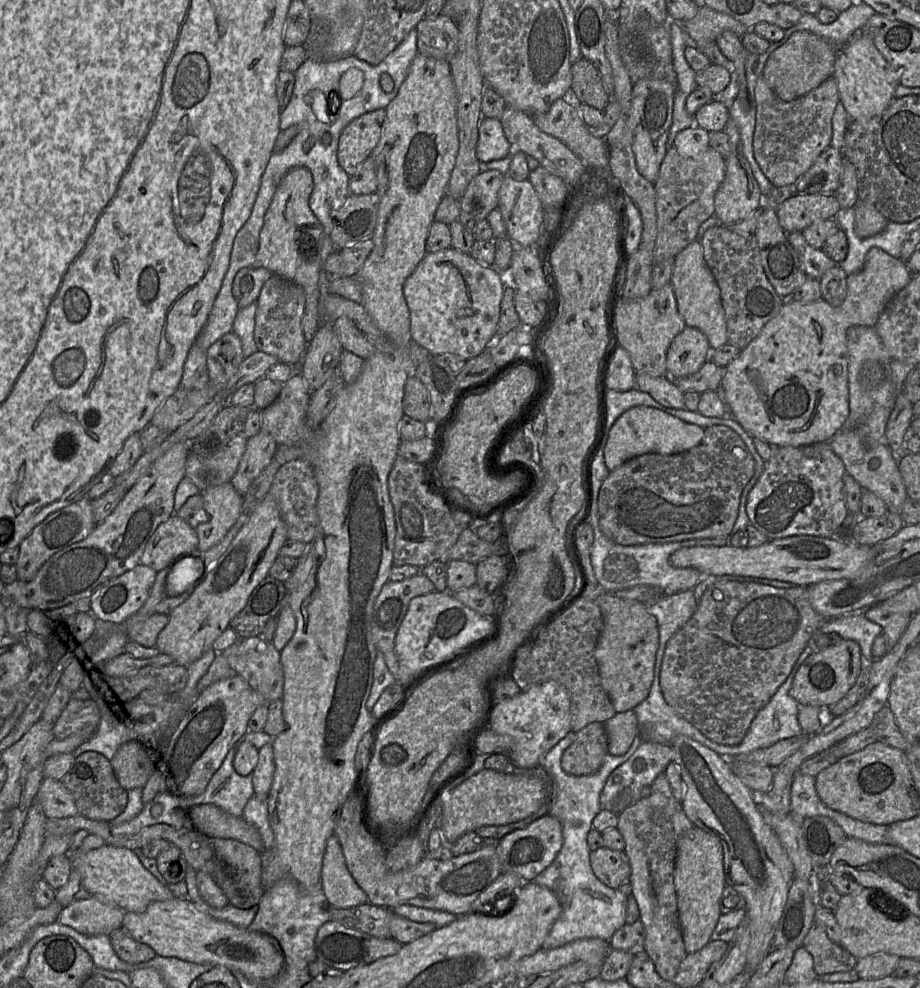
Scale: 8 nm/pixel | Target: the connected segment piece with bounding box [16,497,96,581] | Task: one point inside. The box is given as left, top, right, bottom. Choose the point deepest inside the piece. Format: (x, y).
(73, 523)

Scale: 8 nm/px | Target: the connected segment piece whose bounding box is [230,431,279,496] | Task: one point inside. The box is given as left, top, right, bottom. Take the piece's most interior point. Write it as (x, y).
(260, 449)

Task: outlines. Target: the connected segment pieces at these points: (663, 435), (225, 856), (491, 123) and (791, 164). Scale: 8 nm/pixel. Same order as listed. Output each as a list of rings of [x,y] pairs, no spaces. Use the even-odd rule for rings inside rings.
[[[645,405],[634,406],[623,412],[612,425],[604,449],[605,464],[613,471],[626,461],[646,454],[675,454],[698,445],[704,436],[704,429],[687,423],[660,409]]]
[[[156,824],[145,827],[134,835],[110,836],[105,844],[136,851],[147,843],[158,839],[166,840],[178,847],[189,868],[196,872],[208,873],[222,889],[232,906],[239,909],[249,909],[259,905],[265,892],[261,880],[261,853],[238,840],[214,838],[195,829],[175,829],[166,824]]]
[[[483,117],[478,127],[476,155],[480,162],[505,158],[514,149],[507,140],[499,119]]]
[[[761,75],[755,87],[755,98],[754,157],[774,187],[794,186],[831,144],[832,117],[840,102],[837,82],[831,77],[809,93],[792,101],[783,101]]]

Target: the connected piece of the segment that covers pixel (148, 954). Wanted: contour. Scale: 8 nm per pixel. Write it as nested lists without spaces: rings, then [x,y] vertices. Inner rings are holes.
[[[123,927],[112,932],[109,938],[117,956],[126,963],[139,964],[147,962],[156,955],[150,946],[133,939]]]

